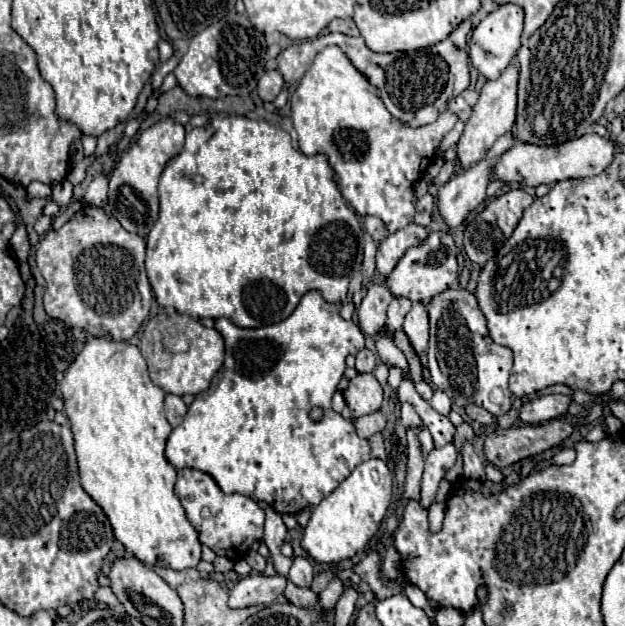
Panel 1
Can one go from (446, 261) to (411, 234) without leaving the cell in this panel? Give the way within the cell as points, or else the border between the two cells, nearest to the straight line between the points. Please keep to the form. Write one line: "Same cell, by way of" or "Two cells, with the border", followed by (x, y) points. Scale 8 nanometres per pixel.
Two cells, with the border (383, 279), (392, 273), (398, 261), (406, 254), (410, 247), (415, 247), (422, 243), (422, 241), (425, 241), (429, 234)

